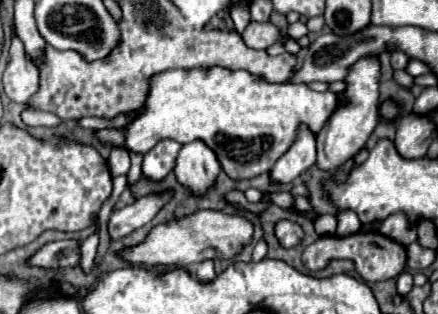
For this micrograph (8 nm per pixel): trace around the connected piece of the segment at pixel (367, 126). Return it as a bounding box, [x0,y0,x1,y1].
[316,58,380,172]

